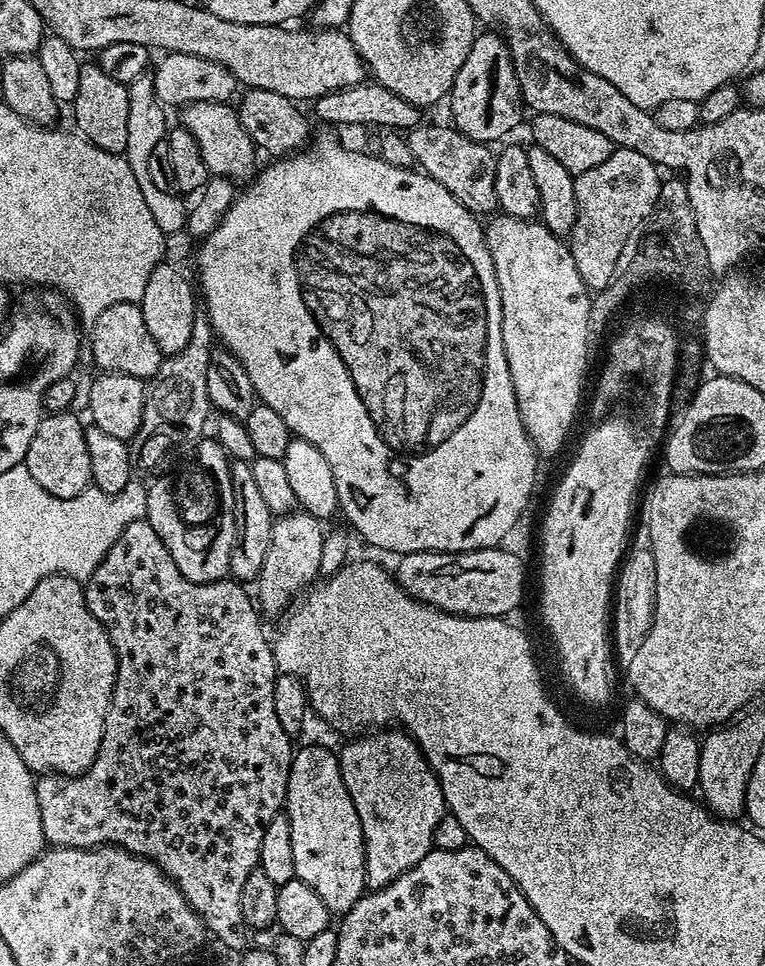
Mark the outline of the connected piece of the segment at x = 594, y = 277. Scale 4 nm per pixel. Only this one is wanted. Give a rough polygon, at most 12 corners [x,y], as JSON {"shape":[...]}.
{"shape":[[613,147],[575,177],[566,243],[593,293],[654,210],[662,172]]}

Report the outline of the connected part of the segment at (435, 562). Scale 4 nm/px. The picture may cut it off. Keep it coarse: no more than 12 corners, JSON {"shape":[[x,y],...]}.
{"shape":[[507,547],[400,556],[408,596],[507,617],[524,564]]}

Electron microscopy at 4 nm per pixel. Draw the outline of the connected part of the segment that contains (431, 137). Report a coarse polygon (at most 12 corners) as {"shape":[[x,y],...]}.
{"shape":[[454,126],[407,129],[416,164],[462,206],[497,211],[493,149]]}

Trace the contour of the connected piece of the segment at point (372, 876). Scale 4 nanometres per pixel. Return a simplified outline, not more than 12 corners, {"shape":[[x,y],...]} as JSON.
{"shape":[[403,730],[338,755],[362,822],[366,884],[432,851],[442,786]]}

